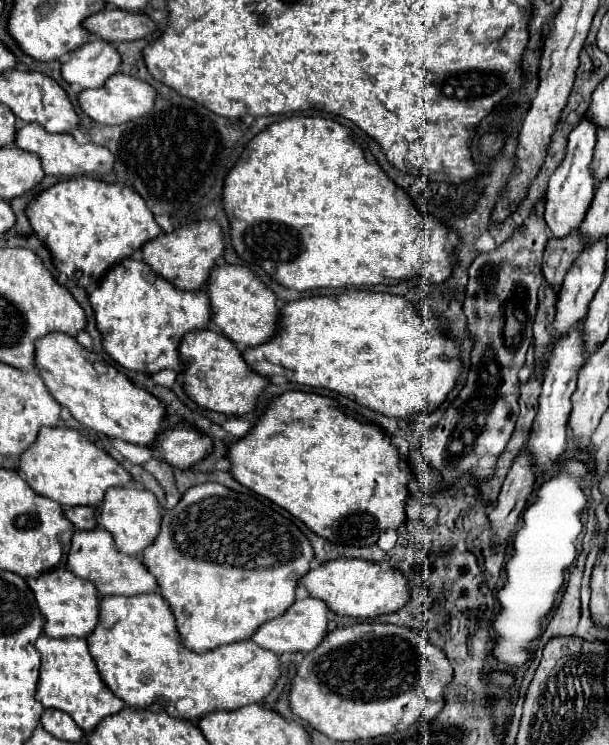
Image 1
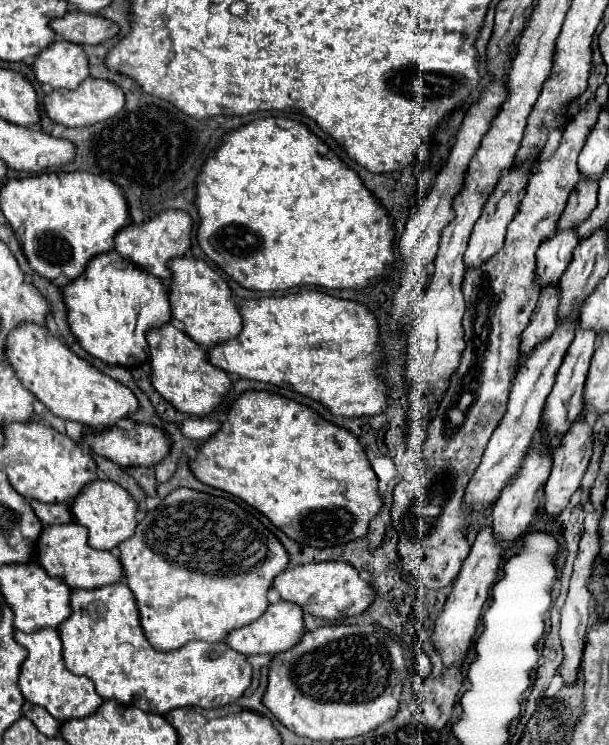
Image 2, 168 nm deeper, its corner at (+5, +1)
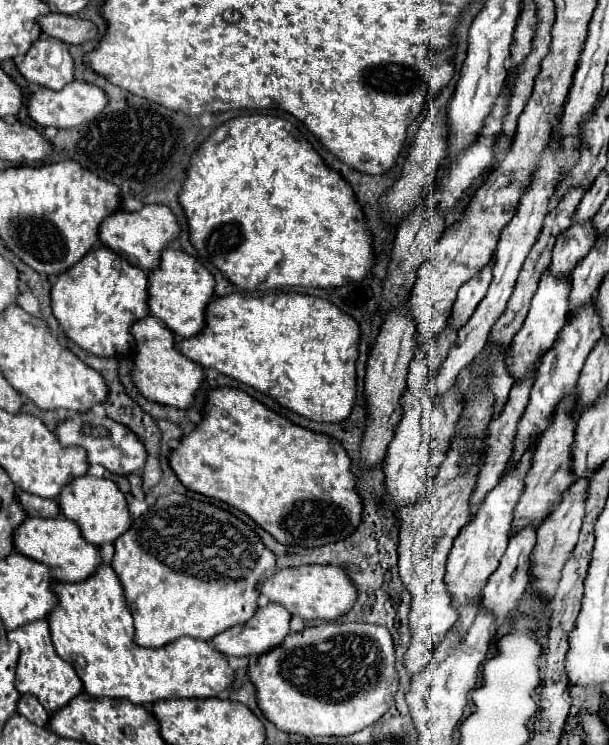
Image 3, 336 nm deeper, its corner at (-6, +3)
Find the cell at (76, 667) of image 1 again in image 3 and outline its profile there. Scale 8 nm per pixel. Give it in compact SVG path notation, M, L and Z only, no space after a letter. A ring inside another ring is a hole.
M35 620L35 624L25 624L23 628L15 628L7 634L21 648L15 670L15 688L19 694L33 694L47 712L57 712L69 704L71 696L77 696L83 690L83 684L73 666L57 656L49 636L49 624L45 620Z

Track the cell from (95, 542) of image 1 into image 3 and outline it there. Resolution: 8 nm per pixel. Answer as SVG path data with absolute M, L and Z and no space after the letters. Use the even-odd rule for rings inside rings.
M59 516L59 518L27 518L23 524L13 532L13 544L15 550L21 554L45 564L51 570L53 580L63 582L81 582L93 574L93 570L101 564L99 550L91 544L87 544L75 524L71 520Z

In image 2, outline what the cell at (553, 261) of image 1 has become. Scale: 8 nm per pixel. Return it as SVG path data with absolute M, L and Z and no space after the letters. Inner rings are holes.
M550 284L544 286L540 290L540 298L538 298L538 306L530 318L530 324L526 326L526 330L522 332L522 360L524 356L530 354L530 350L546 340L554 328L556 328L556 306L560 304L560 286L558 284Z

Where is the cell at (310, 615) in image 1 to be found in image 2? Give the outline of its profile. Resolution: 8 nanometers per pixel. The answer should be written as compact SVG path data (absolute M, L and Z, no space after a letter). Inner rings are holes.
M282 600L278 604L270 604L268 610L252 624L232 630L232 634L228 634L228 638L226 638L226 644L242 654L248 654L248 656L252 656L252 654L280 654L280 652L296 646L296 642L300 642L304 632L306 632L304 610L300 610L300 606L296 606L294 602Z

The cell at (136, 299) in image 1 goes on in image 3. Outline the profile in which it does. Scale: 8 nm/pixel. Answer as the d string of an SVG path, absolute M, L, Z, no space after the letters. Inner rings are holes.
M107 246L89 250L73 268L61 272L51 284L51 310L65 336L79 348L105 358L131 352L133 338L129 328L135 320L149 314L147 298L147 274L119 258Z

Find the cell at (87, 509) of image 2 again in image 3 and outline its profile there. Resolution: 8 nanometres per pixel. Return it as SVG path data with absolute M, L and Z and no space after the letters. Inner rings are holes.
M91 474L79 476L71 484L65 484L57 498L57 504L63 516L75 522L81 530L81 536L93 546L99 546L101 542L115 542L131 526L127 500L119 492L117 484L109 478L95 478Z

